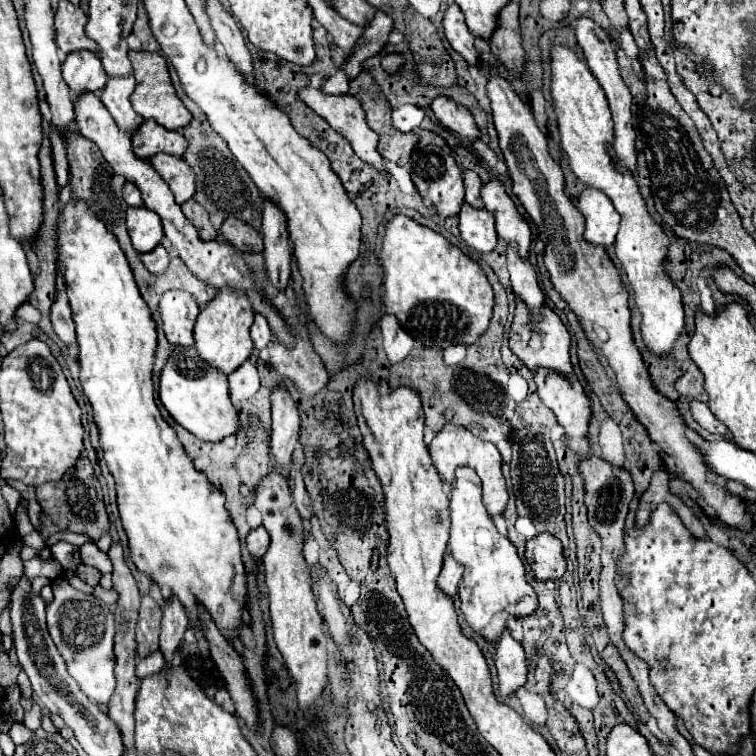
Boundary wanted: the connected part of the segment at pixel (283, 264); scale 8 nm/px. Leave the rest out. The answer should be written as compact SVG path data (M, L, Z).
M264 199L264 211L262 211L262 237L264 237L264 261L268 277L274 287L284 289L290 279L292 241L288 235L284 211L268 199Z

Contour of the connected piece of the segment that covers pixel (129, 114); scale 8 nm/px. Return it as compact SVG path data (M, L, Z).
M134 77L110 79L106 89L104 89L104 95L102 95L102 103L110 111L112 119L116 121L120 131L124 131L130 137L134 135L134 131L144 121L130 105L130 95L134 91L134 85L136 85Z

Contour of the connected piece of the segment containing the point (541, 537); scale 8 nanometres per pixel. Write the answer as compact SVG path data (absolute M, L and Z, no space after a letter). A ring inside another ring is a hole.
M538 533L526 541L526 561L536 579L560 579L566 571L560 541L550 533Z

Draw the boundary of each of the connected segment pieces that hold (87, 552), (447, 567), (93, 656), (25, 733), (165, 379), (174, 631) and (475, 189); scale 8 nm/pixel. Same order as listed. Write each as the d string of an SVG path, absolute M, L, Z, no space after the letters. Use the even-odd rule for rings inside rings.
M87 542L79 548L84 564L97 568L102 574L112 572L113 565L107 553L101 551L94 543Z
M450 555L444 557L444 567L442 567L442 573L438 577L438 587L448 595L448 597L454 597L458 593L458 583L464 575L464 567L460 563L456 563Z
M66 579L52 583L54 601L46 605L48 631L66 661L70 677L86 693L92 703L110 703L116 687L114 679L114 615L94 595L76 591Z
M14 723L14 725L12 725L12 729L10 729L10 739L12 739L14 745L26 743L30 737L32 737L32 731L26 729L22 723Z
M176 347L160 373L160 401L166 411L202 441L220 441L238 431L236 409L228 395L228 379L202 361L194 347Z
M176 597L166 599L164 605L164 617L162 617L162 631L160 631L160 651L166 657L166 665L172 665L174 649L182 641L184 631L188 629L188 617L184 613L182 603Z
M464 171L464 187L466 187L466 203L476 209L484 209L484 201L480 199L482 181L474 171Z

